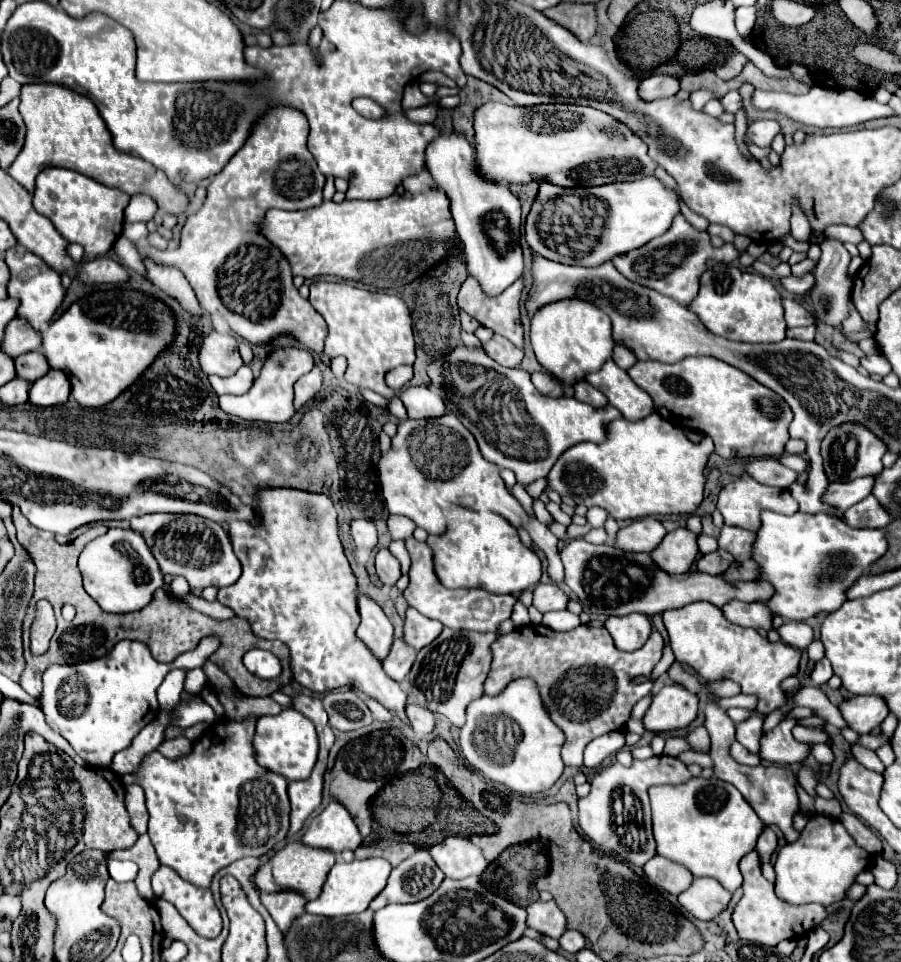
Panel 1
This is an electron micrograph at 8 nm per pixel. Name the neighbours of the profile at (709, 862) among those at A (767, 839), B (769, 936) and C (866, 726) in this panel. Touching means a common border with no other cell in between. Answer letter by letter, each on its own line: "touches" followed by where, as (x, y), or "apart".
A: touches (758, 838)
B: touches (739, 868)
C: apart

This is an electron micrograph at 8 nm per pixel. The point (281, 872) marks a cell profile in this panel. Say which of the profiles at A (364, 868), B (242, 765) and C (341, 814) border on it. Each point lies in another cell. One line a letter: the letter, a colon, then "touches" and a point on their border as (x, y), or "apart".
A: touches (325, 881)
B: touches (274, 849)
C: touches (319, 848)

